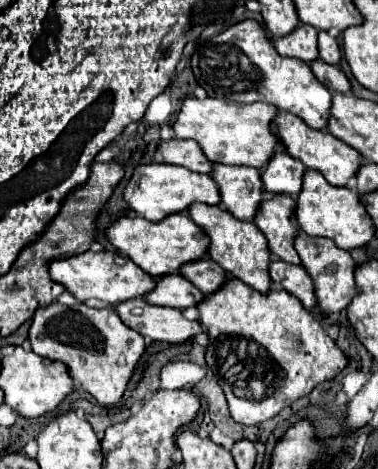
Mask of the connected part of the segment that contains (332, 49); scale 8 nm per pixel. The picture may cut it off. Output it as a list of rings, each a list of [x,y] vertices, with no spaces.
[[[326,31],[318,33],[318,55],[322,61],[326,61],[330,65],[336,65],[340,61],[340,45]]]

